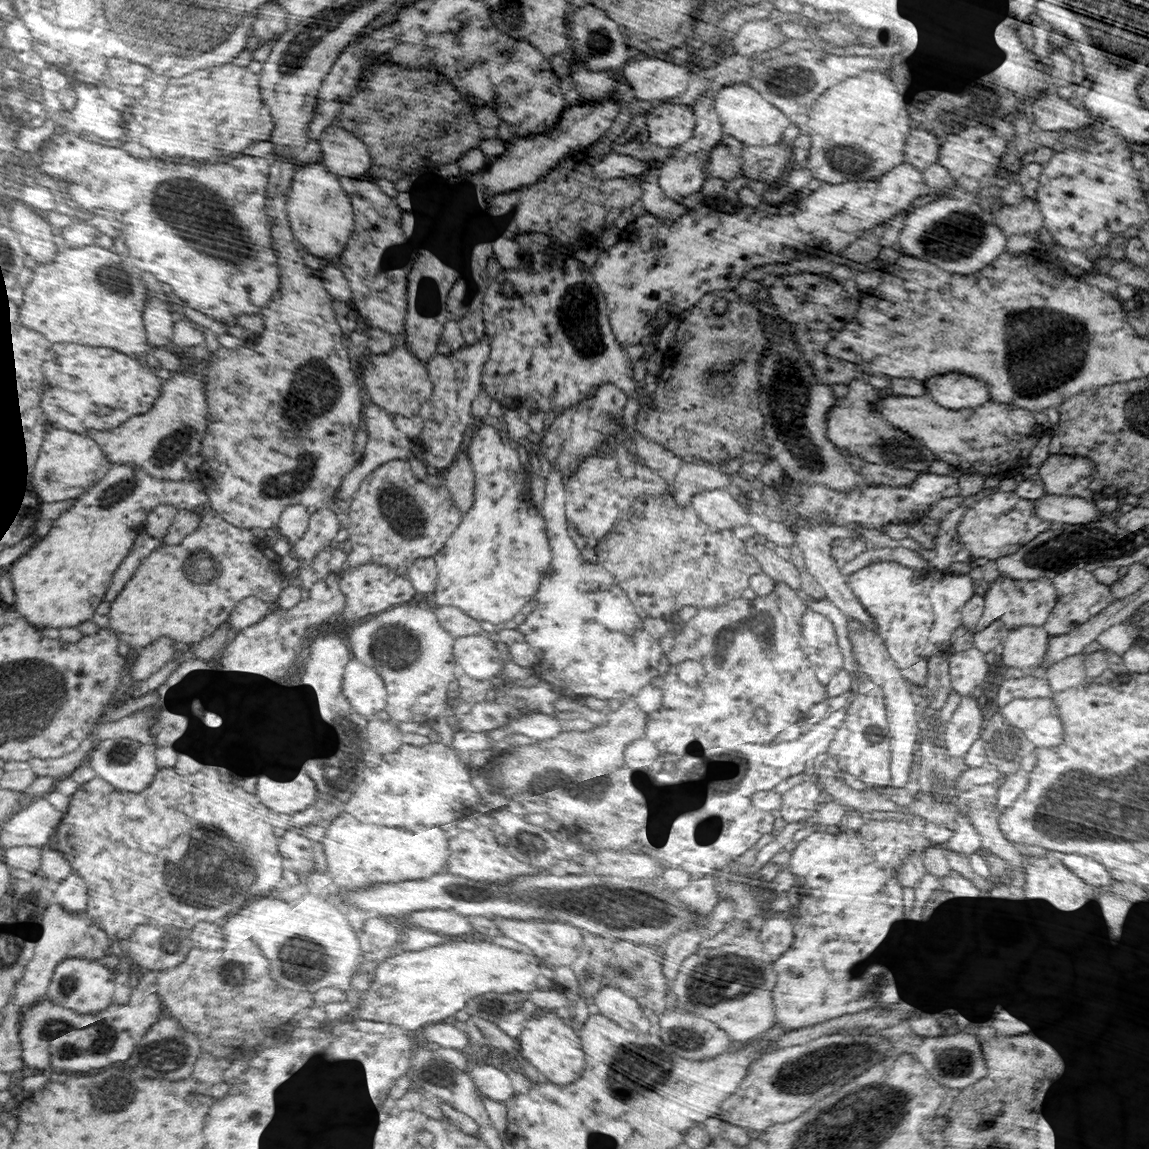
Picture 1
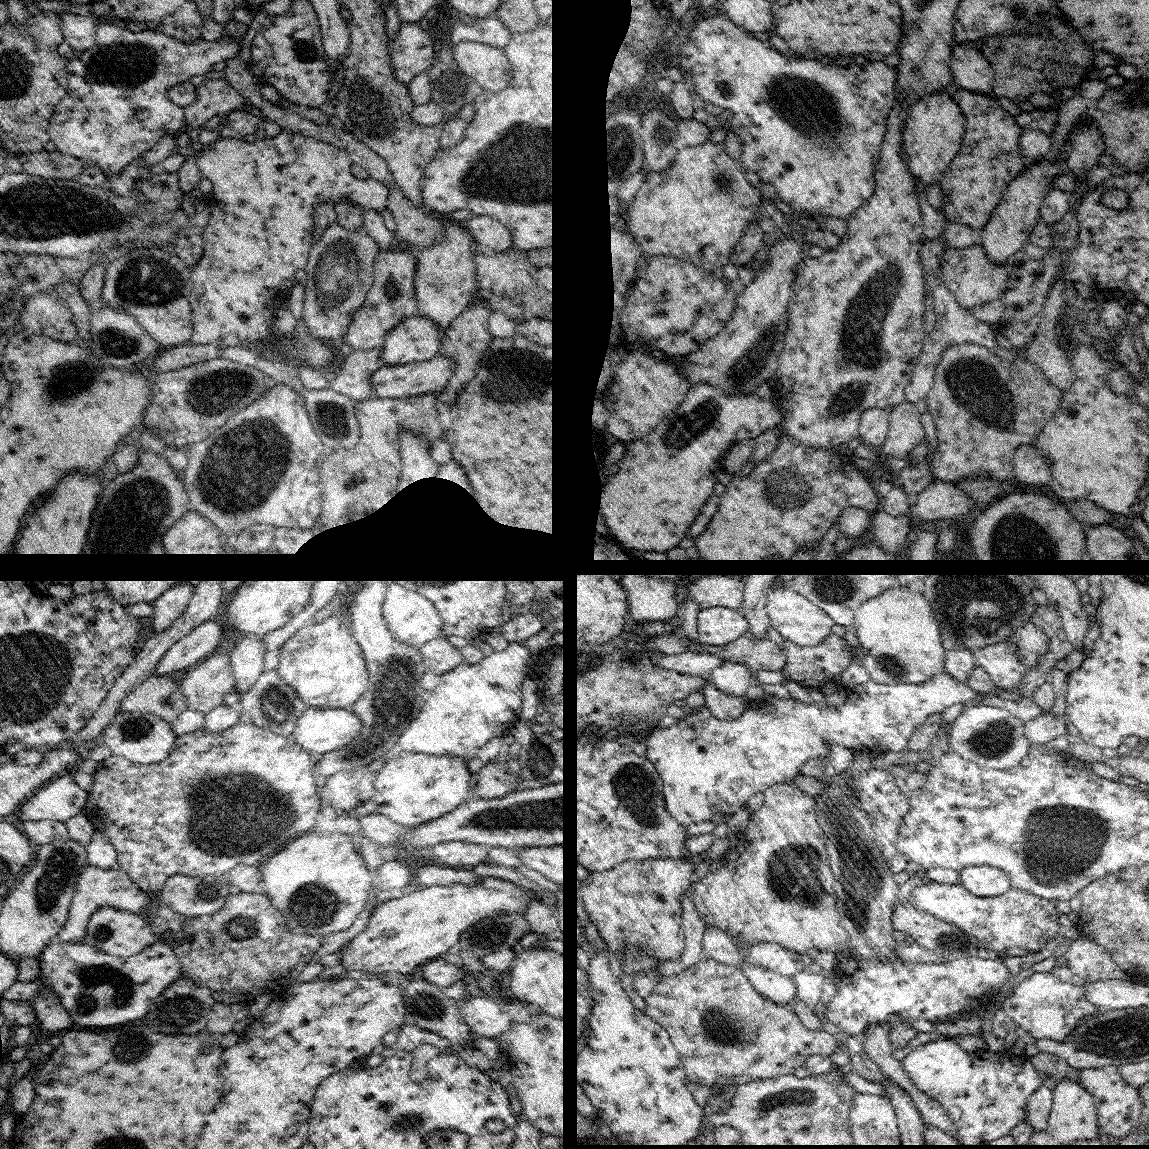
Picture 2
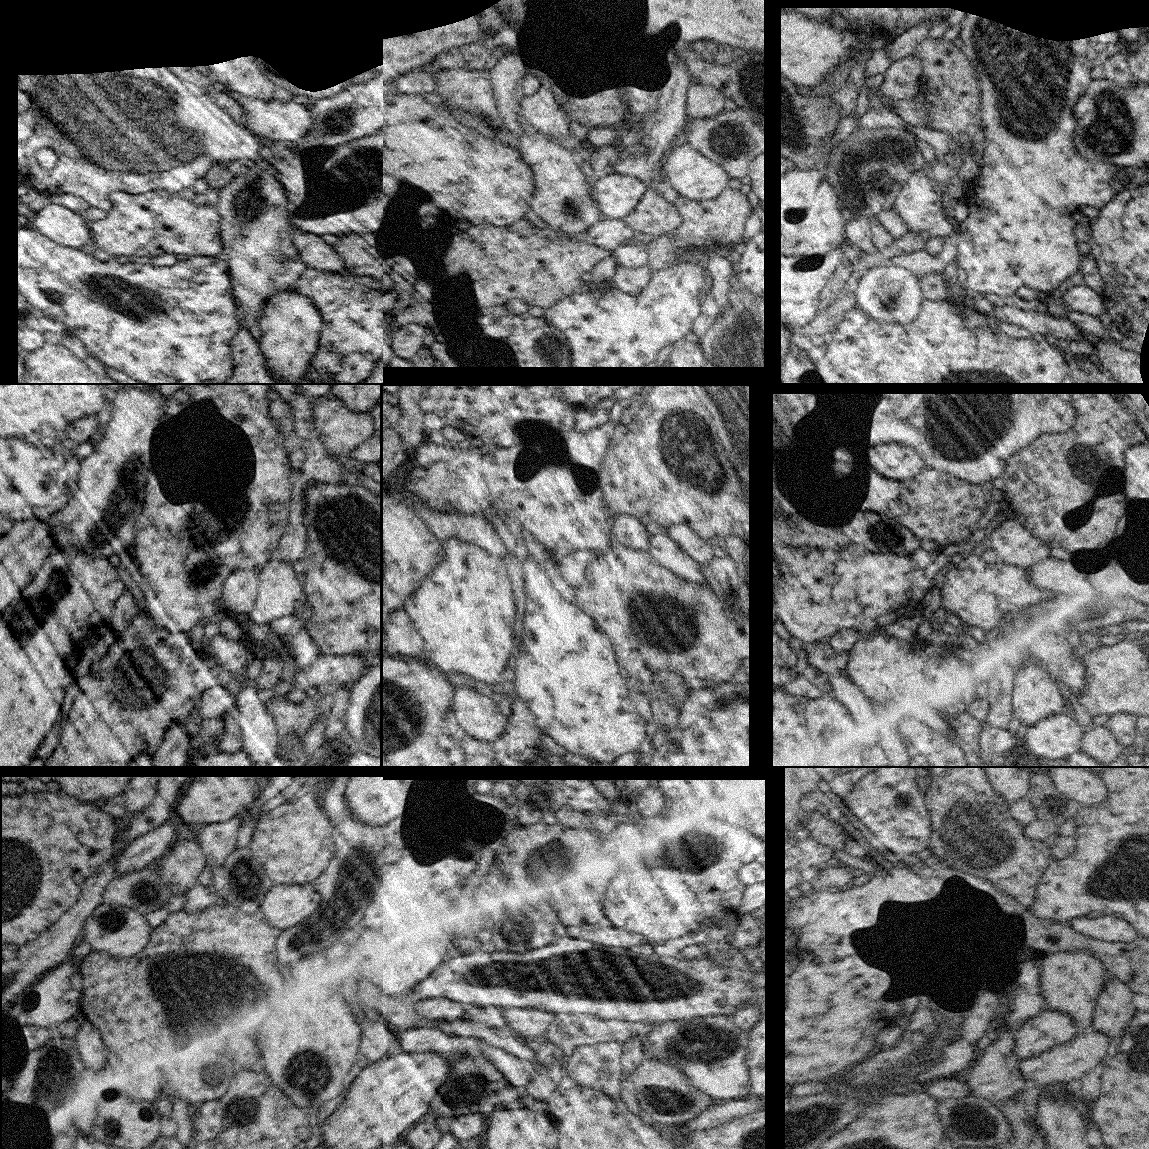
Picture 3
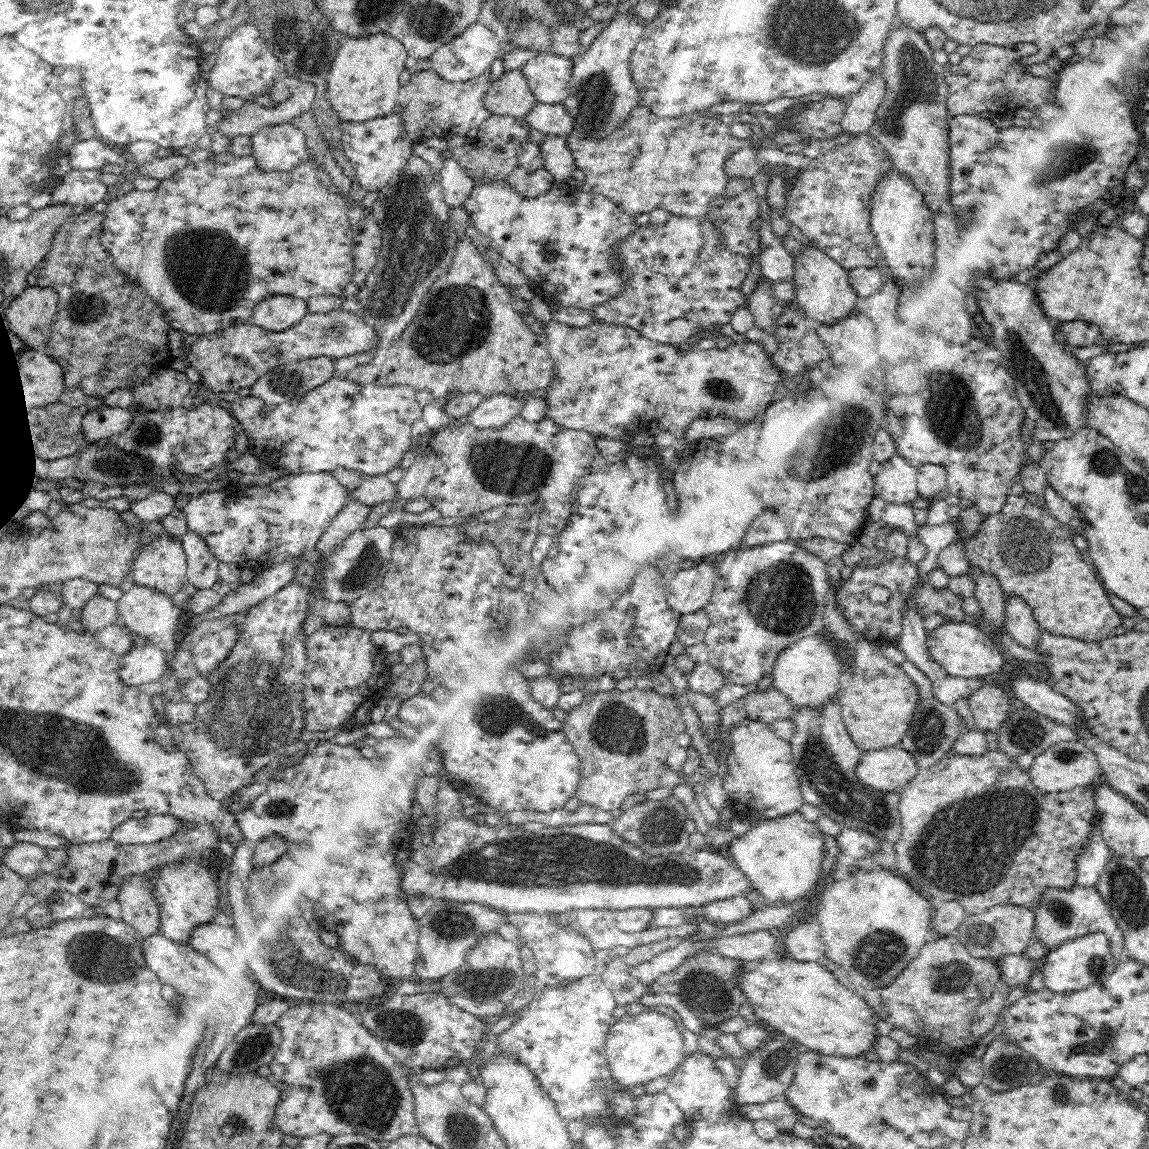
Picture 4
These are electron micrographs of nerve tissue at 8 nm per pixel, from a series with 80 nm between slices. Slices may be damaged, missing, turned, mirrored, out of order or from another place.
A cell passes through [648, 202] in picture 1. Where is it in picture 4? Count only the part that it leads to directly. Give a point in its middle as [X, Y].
[529, 184]

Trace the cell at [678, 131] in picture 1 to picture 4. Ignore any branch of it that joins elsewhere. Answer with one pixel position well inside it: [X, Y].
[547, 75]

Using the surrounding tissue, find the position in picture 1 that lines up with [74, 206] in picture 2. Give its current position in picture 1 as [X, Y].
[654, 906]

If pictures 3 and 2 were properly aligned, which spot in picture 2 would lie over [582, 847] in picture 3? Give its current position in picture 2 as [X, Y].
[34, 52]

